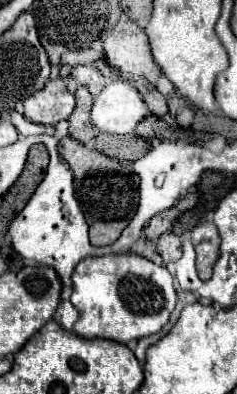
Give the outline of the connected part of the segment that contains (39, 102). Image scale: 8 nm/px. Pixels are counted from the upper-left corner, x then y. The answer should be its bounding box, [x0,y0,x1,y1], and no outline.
[23,78,75,126]

